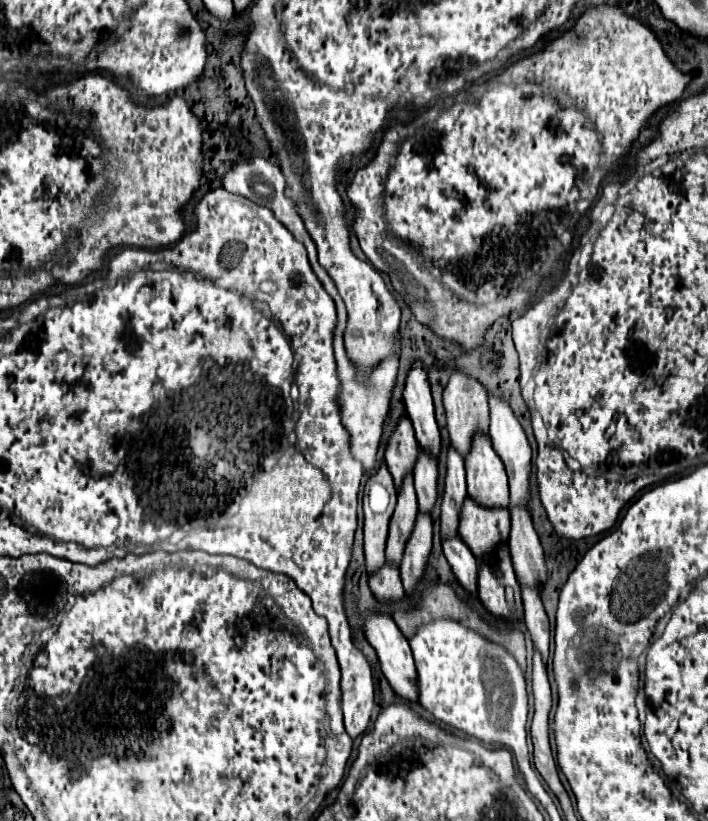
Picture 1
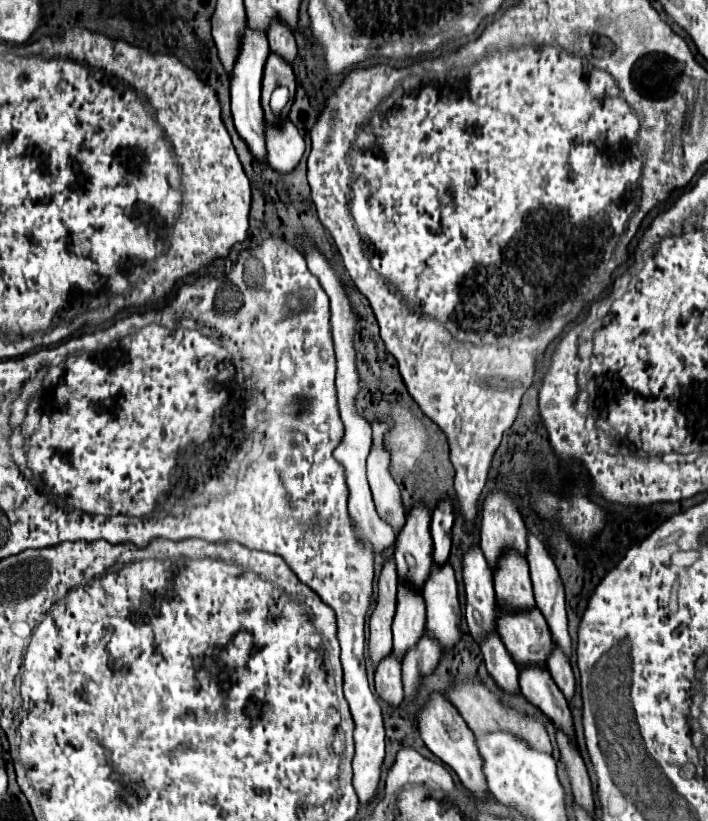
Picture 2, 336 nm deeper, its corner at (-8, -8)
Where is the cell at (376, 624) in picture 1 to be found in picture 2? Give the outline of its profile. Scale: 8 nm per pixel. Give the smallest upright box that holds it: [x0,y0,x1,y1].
[418,694,490,802]

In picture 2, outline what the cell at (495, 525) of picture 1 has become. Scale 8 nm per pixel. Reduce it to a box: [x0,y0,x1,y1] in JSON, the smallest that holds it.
[498,608,552,666]

